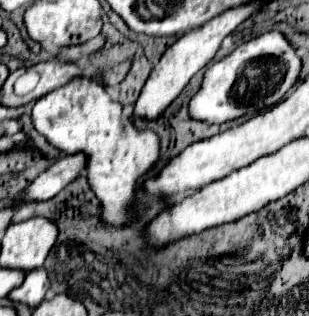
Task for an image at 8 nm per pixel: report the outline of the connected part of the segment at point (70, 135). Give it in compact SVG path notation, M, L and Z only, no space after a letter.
M74 78L74 82L68 82L66 86L42 96L32 110L32 124L60 152L66 152L66 154L82 152L86 156L88 184L102 206L100 220L106 226L126 228L138 218L140 202L136 200L136 182L138 178L146 176L146 172L150 172L150 168L154 168L156 162L160 160L160 138L150 128L144 128L144 130L136 128L134 122L128 116L124 116L122 104L112 102L106 88L100 82L92 78Z

